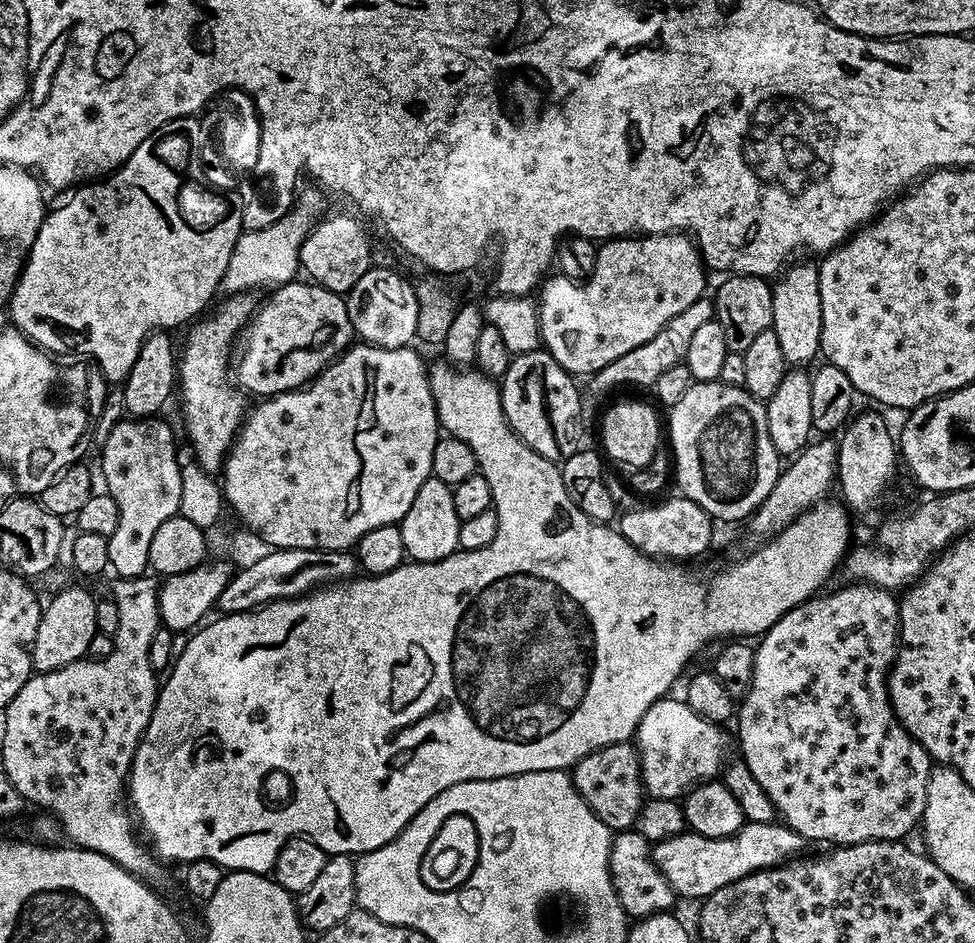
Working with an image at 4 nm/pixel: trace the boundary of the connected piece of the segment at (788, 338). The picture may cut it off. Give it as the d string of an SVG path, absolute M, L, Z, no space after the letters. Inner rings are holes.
M796 264L785 267L772 284L774 318L772 329L778 334L784 363L788 366L808 366L815 356L821 355L822 294L820 293L820 269L813 264ZM780 280L780 281L779 281Z

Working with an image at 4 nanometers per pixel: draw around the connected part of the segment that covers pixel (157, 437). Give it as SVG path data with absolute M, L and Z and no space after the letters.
M123 418L108 432L100 448L103 487L118 502L118 530L108 537L110 568L120 578L142 576L149 571L148 555L154 530L180 510L182 460L176 457L176 436L162 418Z

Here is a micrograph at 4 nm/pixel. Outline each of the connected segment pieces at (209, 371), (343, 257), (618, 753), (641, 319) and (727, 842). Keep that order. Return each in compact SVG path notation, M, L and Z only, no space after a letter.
M251 291L225 295L220 305L217 303L187 329L189 332L184 340L184 349L180 348L178 352L178 398L180 394L184 432L192 443L195 463L213 474L223 469L224 459L232 449L246 415L245 393L230 379L230 357L234 345L241 339L249 320L256 313L258 300L252 296L255 295Z
M332 216L329 220L323 220L321 219L304 239L304 245L300 251L300 266L305 273L309 272L307 275L315 283L321 284L323 288L347 294L362 274L366 274L368 268L373 267L374 260L372 260L372 248L368 245L368 232L352 216Z
M629 741L614 743L591 752L573 765L570 775L583 800L609 829L613 832L627 831L635 825L637 815L643 807L644 791L640 757Z
M684 234L641 235L639 238L603 241L597 247L594 270L587 280L577 282L552 274L543 281L538 295L543 351L552 355L573 377L591 377L592 373L602 370L602 366L610 366L614 358L622 358L622 354L634 350L634 346L650 342L674 314L682 314L690 302L701 299L705 295L704 272L706 265L699 248Z
M745 822L737 832L726 838L706 838L685 830L674 838L657 840L652 844L652 857L677 897L684 899L685 896L688 900L700 902L722 890L722 886L738 882L738 878L746 878L789 858L799 857L805 851L804 847L804 836L783 822Z

